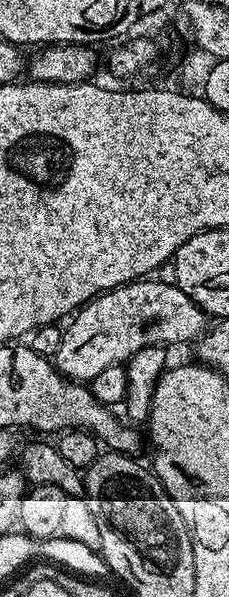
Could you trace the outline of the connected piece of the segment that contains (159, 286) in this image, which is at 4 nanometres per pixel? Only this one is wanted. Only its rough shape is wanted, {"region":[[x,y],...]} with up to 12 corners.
{"region":[[168,279],[94,296],[64,325],[63,375],[92,382],[209,318]]}

